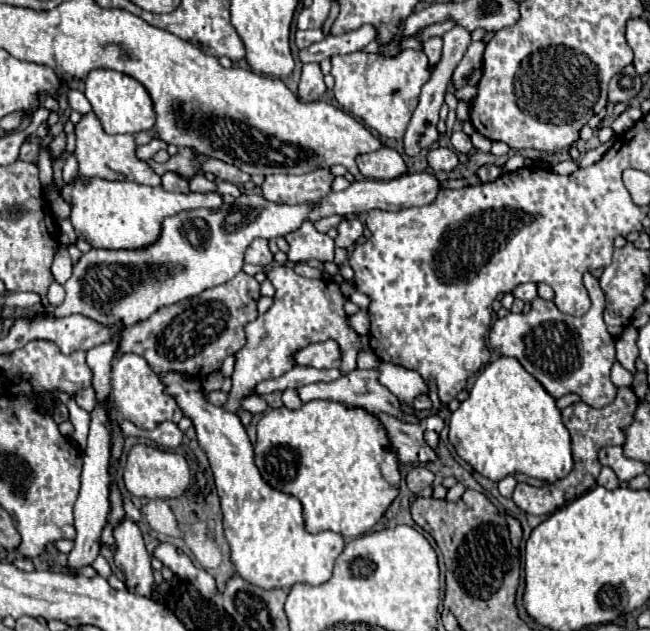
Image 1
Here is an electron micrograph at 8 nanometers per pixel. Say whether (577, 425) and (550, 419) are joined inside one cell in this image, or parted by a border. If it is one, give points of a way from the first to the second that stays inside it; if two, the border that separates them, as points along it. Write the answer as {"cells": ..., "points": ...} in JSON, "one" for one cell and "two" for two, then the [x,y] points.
{"cells":"two","points":[[562,478],[566,478],[573,470],[574,461],[571,449],[571,436],[566,425],[563,423],[561,411]]}

